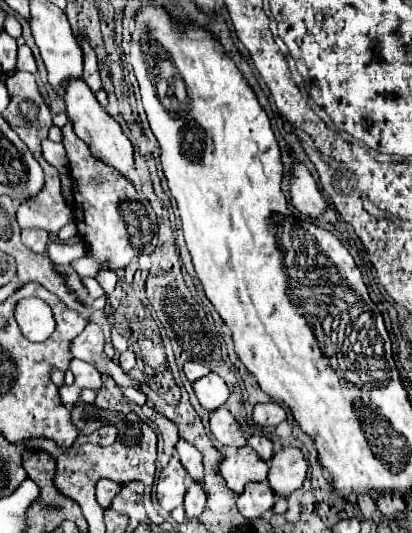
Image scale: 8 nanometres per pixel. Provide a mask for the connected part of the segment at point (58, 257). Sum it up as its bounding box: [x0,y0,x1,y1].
[47,241,86,264]

